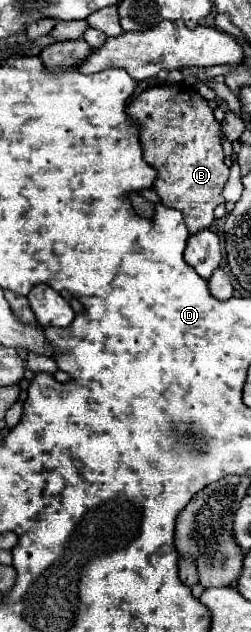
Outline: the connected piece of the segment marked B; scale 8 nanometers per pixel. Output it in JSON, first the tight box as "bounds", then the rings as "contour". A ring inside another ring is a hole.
{"bounds":[127,84,229,234],"contour":[[[157,84],[139,92],[127,106],[127,116],[139,126],[139,142],[143,148],[143,160],[157,170],[153,190],[159,194],[161,202],[183,214],[189,234],[195,234],[213,224],[213,210],[223,204],[221,190],[229,178],[229,168],[225,166],[225,154],[221,146],[221,124],[213,116],[209,102],[189,84]]]}

